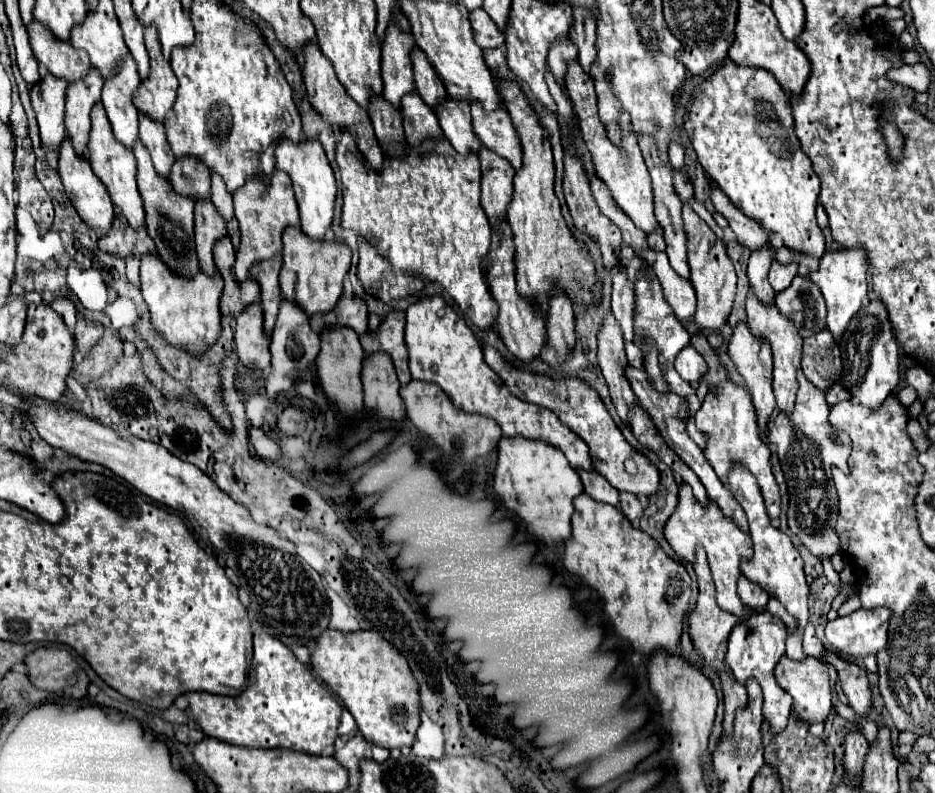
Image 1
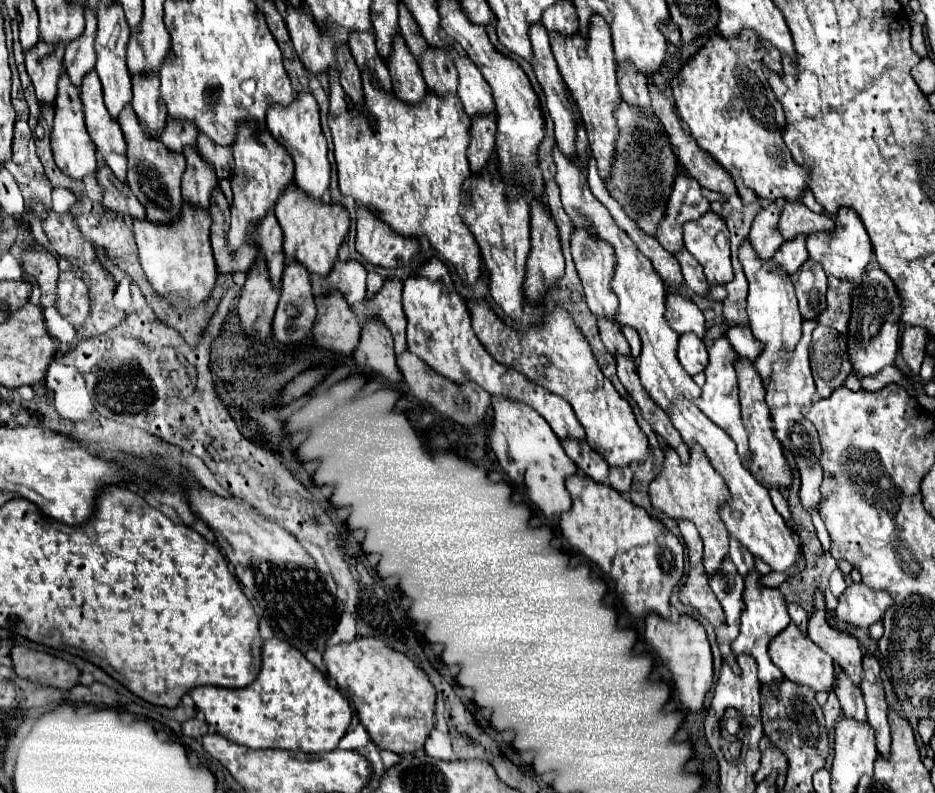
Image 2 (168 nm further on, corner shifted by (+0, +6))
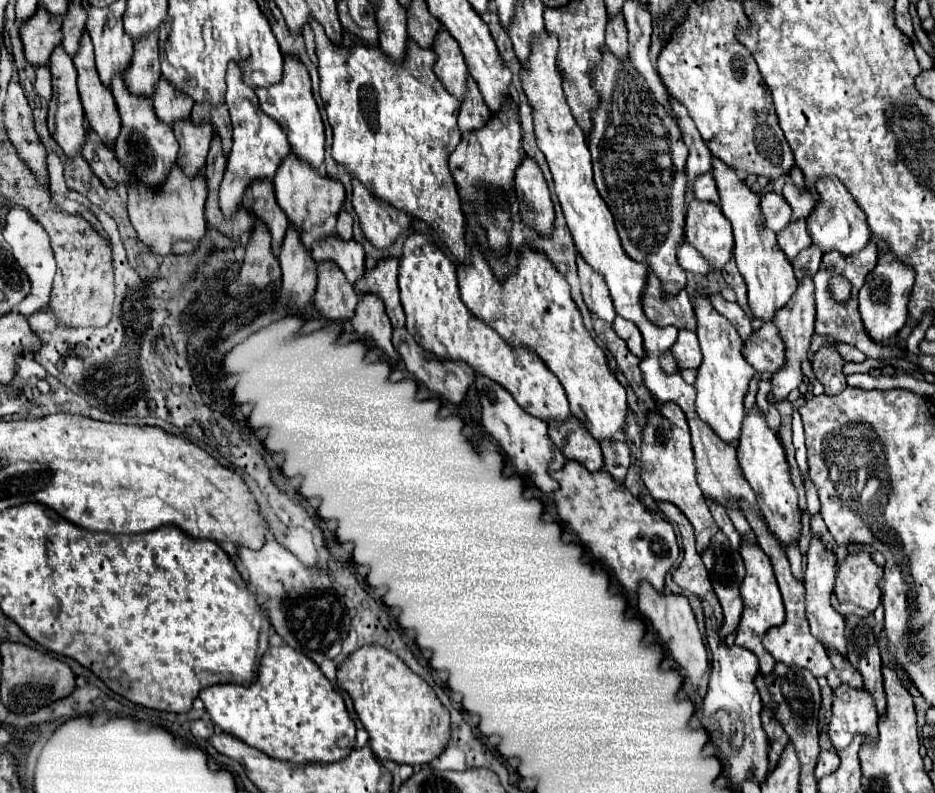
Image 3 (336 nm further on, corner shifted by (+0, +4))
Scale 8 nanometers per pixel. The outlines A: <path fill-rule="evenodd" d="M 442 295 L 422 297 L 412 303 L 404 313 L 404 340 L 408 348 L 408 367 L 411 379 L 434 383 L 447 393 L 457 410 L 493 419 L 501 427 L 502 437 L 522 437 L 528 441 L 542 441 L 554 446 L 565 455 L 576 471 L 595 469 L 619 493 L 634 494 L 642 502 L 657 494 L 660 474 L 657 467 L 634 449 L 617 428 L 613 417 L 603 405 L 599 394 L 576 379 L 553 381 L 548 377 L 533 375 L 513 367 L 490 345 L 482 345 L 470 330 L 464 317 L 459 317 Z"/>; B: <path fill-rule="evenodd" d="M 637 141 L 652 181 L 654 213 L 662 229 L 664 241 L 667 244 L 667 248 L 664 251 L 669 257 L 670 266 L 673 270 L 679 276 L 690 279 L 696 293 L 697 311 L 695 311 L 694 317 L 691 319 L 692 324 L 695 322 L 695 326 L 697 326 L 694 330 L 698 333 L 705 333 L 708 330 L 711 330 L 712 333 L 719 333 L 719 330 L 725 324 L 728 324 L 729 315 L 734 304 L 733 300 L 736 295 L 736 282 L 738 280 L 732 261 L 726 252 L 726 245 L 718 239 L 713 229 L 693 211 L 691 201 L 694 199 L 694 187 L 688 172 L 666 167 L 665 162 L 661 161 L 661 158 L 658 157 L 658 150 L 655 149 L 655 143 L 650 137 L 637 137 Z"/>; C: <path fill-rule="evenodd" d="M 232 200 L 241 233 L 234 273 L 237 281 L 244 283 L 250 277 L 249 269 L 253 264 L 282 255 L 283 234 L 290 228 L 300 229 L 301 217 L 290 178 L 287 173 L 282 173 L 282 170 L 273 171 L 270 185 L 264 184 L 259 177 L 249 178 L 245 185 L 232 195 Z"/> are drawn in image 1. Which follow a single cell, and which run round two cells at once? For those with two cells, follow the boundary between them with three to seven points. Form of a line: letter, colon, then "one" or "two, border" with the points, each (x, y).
A: two, border (483, 346), (484, 361), (507, 389), (522, 400), (549, 409), (584, 442), (594, 468)
B: two, border (673, 170), (673, 187), (681, 202), (683, 228), (688, 235), (686, 257), (690, 278)
C: one

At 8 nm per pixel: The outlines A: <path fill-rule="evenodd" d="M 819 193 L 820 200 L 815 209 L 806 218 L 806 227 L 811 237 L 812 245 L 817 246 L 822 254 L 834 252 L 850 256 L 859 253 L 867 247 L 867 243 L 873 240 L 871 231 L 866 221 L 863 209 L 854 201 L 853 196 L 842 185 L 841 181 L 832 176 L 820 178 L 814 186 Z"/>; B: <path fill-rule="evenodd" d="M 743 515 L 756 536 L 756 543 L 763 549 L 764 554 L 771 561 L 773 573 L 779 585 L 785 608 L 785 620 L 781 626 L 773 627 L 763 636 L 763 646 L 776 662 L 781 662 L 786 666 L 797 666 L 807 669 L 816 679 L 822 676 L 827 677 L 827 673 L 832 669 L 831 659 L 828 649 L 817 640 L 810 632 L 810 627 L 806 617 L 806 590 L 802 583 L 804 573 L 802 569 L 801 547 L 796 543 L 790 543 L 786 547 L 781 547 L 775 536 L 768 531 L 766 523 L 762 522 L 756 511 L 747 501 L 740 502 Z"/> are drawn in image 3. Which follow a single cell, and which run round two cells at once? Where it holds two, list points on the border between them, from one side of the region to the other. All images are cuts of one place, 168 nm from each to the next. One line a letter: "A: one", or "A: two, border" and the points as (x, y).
A: one
B: two, border (784, 547), (790, 572), (796, 579), (801, 581)

